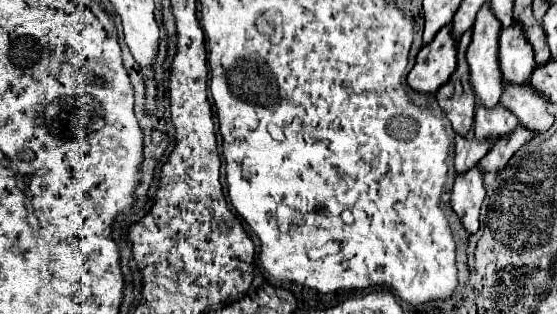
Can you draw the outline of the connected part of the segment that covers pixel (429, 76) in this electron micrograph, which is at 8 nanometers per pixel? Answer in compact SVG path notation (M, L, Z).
M451 23L445 25L431 43L425 43L417 55L407 83L415 91L435 93L455 71L457 41L451 35Z

